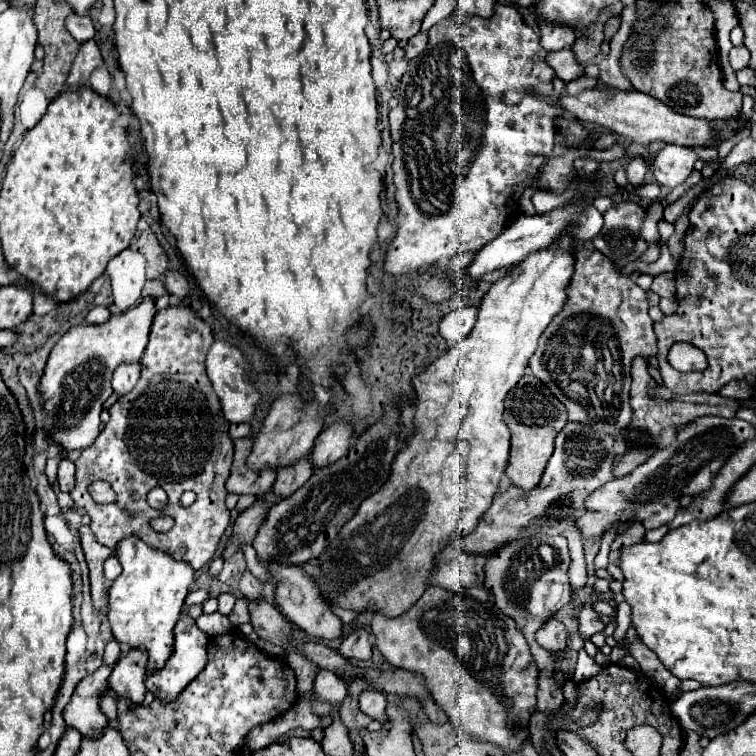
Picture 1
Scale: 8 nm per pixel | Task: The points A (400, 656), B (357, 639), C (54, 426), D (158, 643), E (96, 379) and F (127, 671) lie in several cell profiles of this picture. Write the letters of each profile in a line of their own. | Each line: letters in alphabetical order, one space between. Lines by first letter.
A
B
C E
D
F

